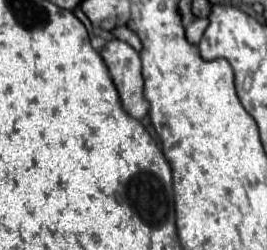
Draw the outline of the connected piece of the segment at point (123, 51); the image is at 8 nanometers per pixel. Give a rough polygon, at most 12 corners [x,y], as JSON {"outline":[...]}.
{"outline":[[112,38],[100,50],[122,108],[138,120],[150,104],[138,52]]}

